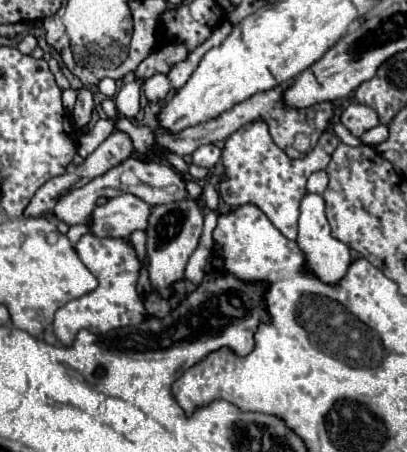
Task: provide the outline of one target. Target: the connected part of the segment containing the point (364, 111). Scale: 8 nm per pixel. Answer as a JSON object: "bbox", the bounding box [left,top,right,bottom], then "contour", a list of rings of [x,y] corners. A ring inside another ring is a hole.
{"bbox":[340,104,380,136],"contour":[[[350,104],[342,116],[340,122],[354,134],[354,136],[362,136],[364,132],[372,130],[374,126],[380,124],[378,114],[374,112],[374,108],[364,106],[364,104]]]}

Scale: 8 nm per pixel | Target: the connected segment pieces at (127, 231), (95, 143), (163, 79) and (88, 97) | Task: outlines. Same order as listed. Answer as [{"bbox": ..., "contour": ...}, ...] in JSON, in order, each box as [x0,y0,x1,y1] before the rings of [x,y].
[{"bbox":[90,194,150,238],"contour":[[[122,194],[94,208],[94,224],[90,228],[94,236],[130,238],[132,232],[144,230],[148,226],[148,216],[150,206],[144,200],[134,194]]]},{"bbox":[78,120,114,158],"contour":[[[98,120],[92,130],[86,130],[86,132],[80,134],[80,138],[78,138],[78,154],[82,158],[90,156],[112,134],[112,130],[114,130],[112,120]]]},{"bbox":[144,74,172,102],"contour":[[[154,74],[144,82],[144,94],[150,102],[160,102],[164,98],[168,98],[172,86],[166,74]]]},{"bbox":[72,90,94,128],"contour":[[[80,90],[78,92],[78,100],[72,112],[72,120],[76,124],[76,128],[86,128],[90,118],[92,118],[92,110],[94,110],[94,96],[90,90]]]}]

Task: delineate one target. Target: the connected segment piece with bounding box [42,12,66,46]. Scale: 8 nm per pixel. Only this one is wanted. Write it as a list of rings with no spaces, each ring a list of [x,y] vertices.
[[[56,12],[54,16],[46,18],[44,22],[44,30],[46,30],[46,40],[50,46],[54,46],[64,34],[66,34],[66,28],[62,28],[62,20],[60,20],[60,12]]]

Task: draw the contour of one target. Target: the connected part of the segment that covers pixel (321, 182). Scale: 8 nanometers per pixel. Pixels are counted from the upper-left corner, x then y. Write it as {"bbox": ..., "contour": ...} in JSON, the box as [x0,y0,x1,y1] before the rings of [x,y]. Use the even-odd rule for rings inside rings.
{"bbox":[308,172,328,194],"contour":[[[314,172],[310,178],[308,178],[308,192],[316,192],[316,194],[322,194],[328,186],[328,174],[326,172]]]}

